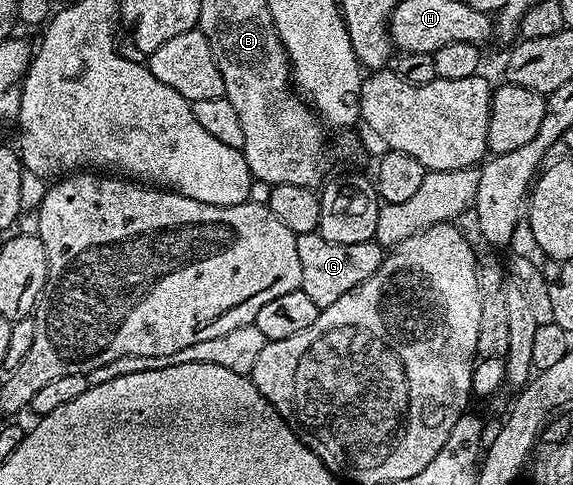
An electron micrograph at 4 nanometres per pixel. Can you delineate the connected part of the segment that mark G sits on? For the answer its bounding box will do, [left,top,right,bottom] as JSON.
[296,231,384,311]

